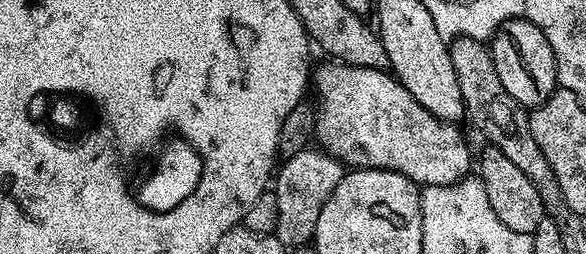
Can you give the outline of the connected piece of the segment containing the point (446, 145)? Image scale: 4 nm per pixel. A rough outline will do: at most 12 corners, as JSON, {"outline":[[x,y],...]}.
{"outline":[[385,69],[313,70],[316,141],[419,187],[471,172],[457,124]]}

